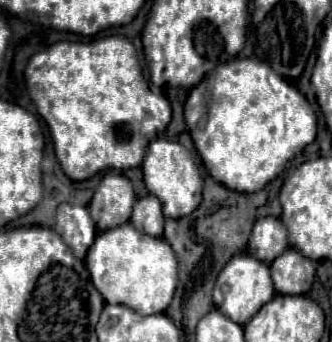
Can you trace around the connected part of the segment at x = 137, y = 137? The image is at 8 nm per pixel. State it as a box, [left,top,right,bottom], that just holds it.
[25,35,171,181]

